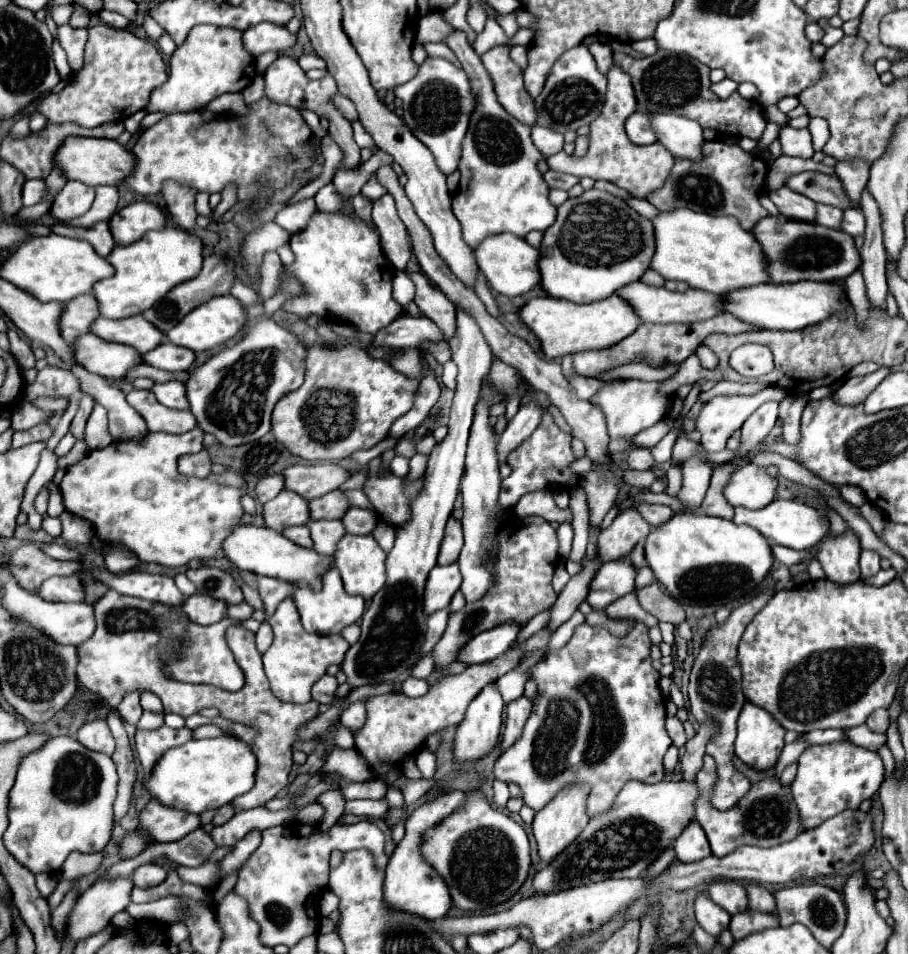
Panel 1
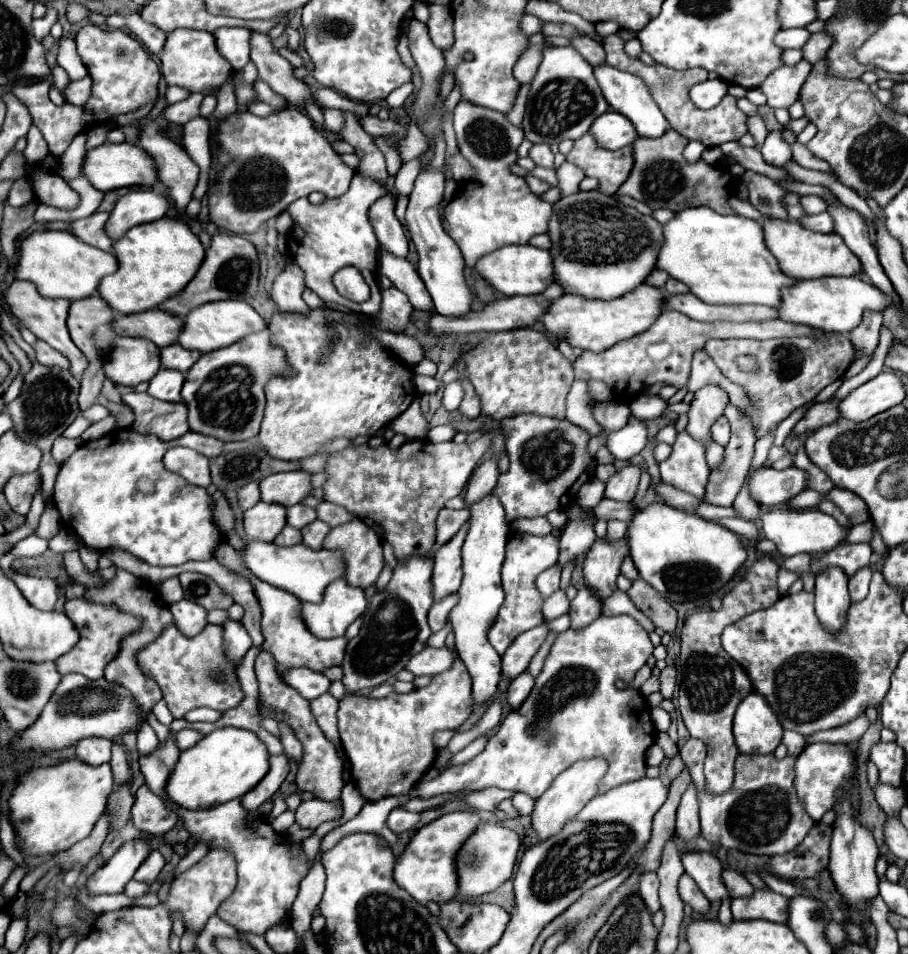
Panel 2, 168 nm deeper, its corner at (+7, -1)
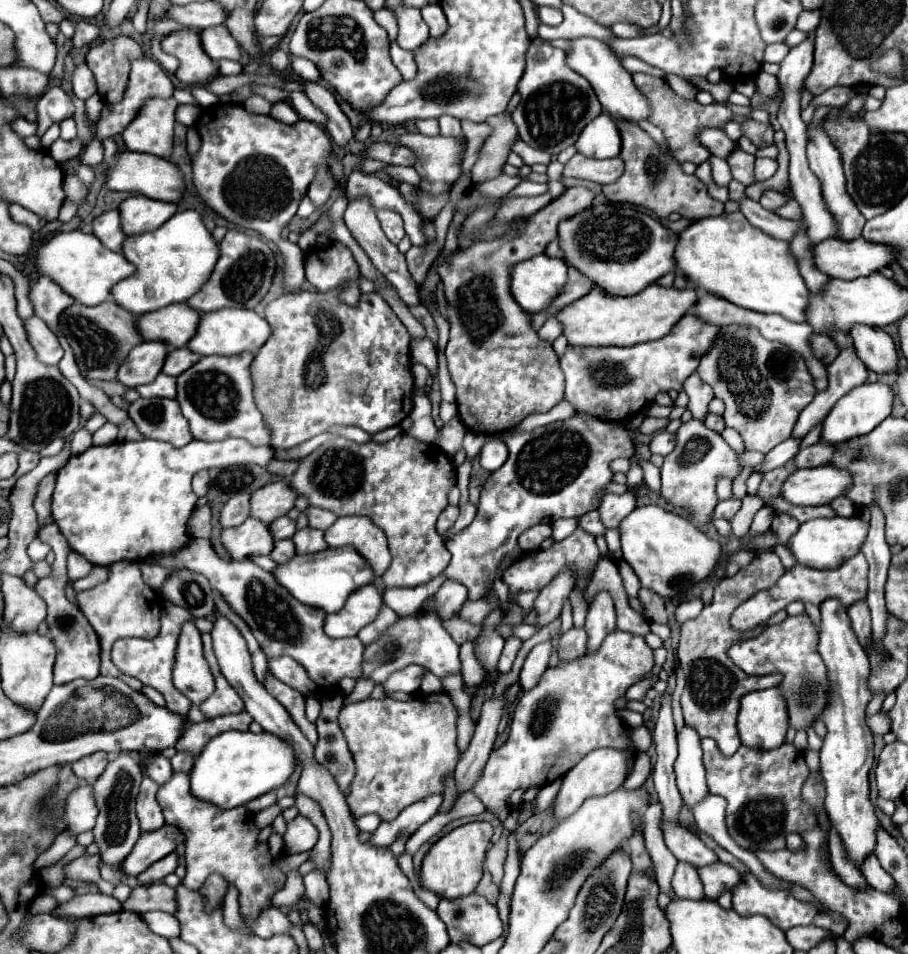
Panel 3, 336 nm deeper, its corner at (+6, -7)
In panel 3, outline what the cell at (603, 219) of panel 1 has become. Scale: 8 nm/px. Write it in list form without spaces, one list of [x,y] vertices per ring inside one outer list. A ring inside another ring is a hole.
[[[593,205],[559,227],[559,245],[565,251],[565,261],[579,267],[583,275],[605,287],[611,295],[635,295],[655,283],[659,277],[677,271],[673,251],[677,233],[663,227],[647,211],[635,207]]]

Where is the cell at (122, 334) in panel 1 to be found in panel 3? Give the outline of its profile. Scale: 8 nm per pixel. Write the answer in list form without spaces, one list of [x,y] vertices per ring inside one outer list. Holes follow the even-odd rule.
[[[177,303],[139,315],[137,325],[145,341],[163,341],[175,349],[189,343],[197,331],[199,317],[199,311],[191,309],[187,303]]]

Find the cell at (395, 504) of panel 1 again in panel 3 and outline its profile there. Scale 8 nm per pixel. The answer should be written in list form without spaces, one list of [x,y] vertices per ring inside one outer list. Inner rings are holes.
[[[405,433],[397,435],[395,439],[387,441],[387,443],[375,443],[375,441],[369,441],[369,443],[355,443],[355,441],[349,441],[345,437],[335,437],[327,443],[323,443],[319,449],[315,449],[311,455],[307,455],[305,459],[299,461],[299,469],[293,473],[293,477],[289,479],[289,487],[301,497],[307,497],[309,505],[313,507],[321,507],[321,509],[327,509],[327,511],[333,511],[333,513],[361,513],[365,517],[369,517],[373,523],[377,523],[377,527],[381,527],[387,535],[387,541],[389,541],[389,551],[391,551],[391,565],[389,569],[383,573],[383,585],[385,587],[417,587],[417,585],[423,585],[423,583],[429,583],[431,579],[435,579],[437,575],[441,575],[445,571],[445,567],[449,565],[451,561],[451,553],[447,551],[447,547],[443,545],[443,539],[441,535],[435,531],[435,521],[439,517],[439,513],[447,507],[447,493],[449,493],[449,487],[455,485],[455,467],[451,463],[451,459],[439,451],[439,447],[435,445],[427,445],[427,443],[421,443]]]

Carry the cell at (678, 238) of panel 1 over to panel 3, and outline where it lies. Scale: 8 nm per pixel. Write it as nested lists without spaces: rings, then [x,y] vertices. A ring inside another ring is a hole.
[[[741,211],[705,217],[681,231],[675,261],[677,273],[691,279],[701,293],[713,291],[739,307],[757,313],[777,313],[797,323],[807,319],[809,289],[801,279],[797,259],[793,257],[789,243],[773,239],[753,227]]]

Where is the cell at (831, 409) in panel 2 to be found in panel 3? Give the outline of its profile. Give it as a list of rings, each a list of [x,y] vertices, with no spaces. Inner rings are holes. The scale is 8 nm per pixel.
[[[787,439],[783,443],[779,443],[777,447],[773,447],[773,451],[769,451],[763,459],[763,463],[755,465],[753,471],[759,471],[759,473],[767,473],[771,469],[777,469],[777,467],[783,467],[789,459],[793,459],[797,455],[797,449],[799,449],[799,439]]]

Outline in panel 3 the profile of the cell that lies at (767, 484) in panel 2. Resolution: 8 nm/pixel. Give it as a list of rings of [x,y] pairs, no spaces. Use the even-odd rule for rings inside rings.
[[[833,465],[799,469],[783,483],[783,497],[793,505],[829,505],[853,485],[851,473]]]

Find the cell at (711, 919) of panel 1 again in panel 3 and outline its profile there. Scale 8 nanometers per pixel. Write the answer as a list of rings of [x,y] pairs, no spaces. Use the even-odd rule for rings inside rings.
[[[677,863],[675,875],[673,875],[673,891],[677,897],[683,899],[701,899],[703,897],[703,883],[699,879],[699,873],[689,863]]]

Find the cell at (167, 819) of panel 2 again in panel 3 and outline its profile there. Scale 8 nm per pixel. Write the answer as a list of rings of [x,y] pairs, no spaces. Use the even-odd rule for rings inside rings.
[[[145,775],[143,783],[141,783],[141,791],[137,795],[137,805],[135,805],[141,831],[155,831],[155,829],[161,829],[165,825],[161,807],[159,807],[157,797],[155,797],[157,789],[159,789],[159,785],[153,783],[153,779],[149,779]]]

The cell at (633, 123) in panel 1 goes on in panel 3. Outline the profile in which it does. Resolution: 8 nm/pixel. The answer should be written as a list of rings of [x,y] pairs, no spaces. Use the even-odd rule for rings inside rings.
[[[601,113],[595,117],[577,137],[575,141],[577,153],[593,159],[609,159],[601,155],[619,155],[621,153],[621,135],[617,131],[617,123],[611,115]]]

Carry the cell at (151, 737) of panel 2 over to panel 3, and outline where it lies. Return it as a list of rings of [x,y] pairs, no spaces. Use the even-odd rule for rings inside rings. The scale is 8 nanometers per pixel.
[[[157,755],[155,761],[153,761],[151,765],[147,765],[147,775],[149,775],[157,785],[165,785],[165,783],[171,779],[171,775],[173,775],[173,769],[171,769],[169,759]]]

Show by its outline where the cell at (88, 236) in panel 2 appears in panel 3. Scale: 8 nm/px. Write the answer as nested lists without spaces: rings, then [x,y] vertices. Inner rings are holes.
[[[113,209],[113,211],[107,211],[99,217],[95,217],[93,219],[93,235],[97,235],[101,239],[101,243],[105,243],[105,247],[109,247],[111,251],[121,251],[127,235],[121,229],[119,209]]]

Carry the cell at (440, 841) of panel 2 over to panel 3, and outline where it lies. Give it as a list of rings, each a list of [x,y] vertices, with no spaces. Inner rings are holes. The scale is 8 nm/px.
[[[473,821],[467,825],[461,825],[441,837],[425,855],[423,867],[421,867],[421,883],[435,891],[439,897],[465,897],[475,891],[483,877],[483,861],[487,853],[487,845],[493,835],[493,825],[487,821]]]

